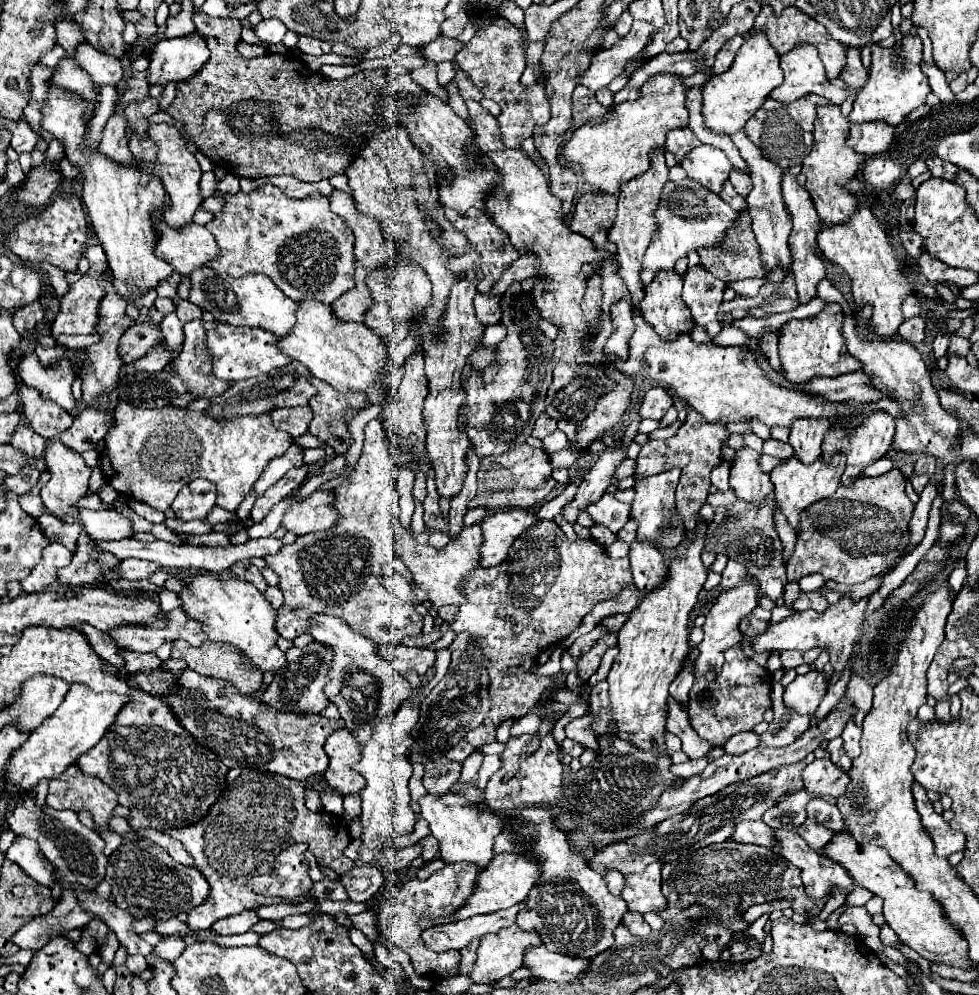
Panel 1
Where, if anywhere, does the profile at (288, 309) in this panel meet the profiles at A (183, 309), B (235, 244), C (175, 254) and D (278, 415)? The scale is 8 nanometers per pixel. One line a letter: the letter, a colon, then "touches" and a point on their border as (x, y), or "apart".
A: touches (195, 304)
B: touches (255, 273)
C: touches (198, 269)
D: apart

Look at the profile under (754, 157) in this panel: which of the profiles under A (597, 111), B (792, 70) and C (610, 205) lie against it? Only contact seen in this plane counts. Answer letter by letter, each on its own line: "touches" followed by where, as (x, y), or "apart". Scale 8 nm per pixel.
A: apart
B: apart
C: apart

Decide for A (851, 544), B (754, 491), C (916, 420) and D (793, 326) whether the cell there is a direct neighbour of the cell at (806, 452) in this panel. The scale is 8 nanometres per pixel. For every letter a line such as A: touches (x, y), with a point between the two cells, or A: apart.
A: apart
B: apart
C: apart
D: apart

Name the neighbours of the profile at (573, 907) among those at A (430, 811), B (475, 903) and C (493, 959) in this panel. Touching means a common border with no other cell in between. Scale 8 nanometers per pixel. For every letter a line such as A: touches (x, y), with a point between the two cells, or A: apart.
A: touches (498, 834)
B: touches (533, 857)
C: touches (531, 929)

